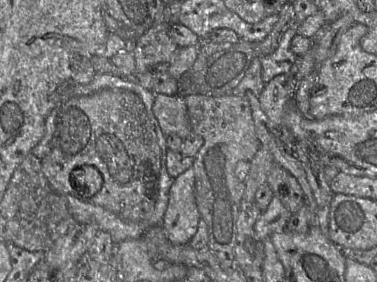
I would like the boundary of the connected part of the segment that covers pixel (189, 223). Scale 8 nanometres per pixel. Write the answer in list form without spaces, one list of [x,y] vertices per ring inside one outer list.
[[[189,168],[174,179],[161,226],[172,244],[189,244],[201,216],[195,200],[195,177]]]

